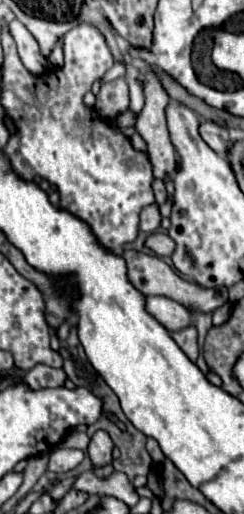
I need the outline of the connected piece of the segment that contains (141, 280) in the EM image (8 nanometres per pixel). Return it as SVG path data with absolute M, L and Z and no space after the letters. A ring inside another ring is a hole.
M125 250L123 258L127 260L127 274L131 284L141 290L145 296L167 296L177 300L179 304L183 304L189 312L203 312L203 314L211 314L215 312L219 306L223 306L228 300L228 289L225 286L215 286L215 288L205 288L199 286L195 282L183 280L179 278L159 256L153 254L143 254L143 252L135 252L135 250Z

